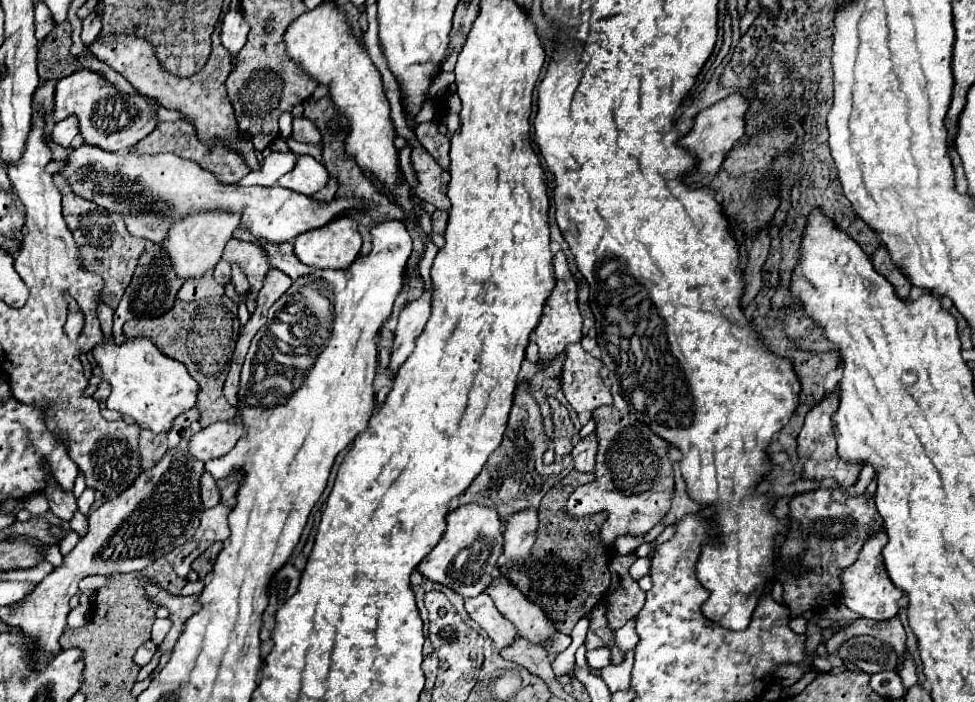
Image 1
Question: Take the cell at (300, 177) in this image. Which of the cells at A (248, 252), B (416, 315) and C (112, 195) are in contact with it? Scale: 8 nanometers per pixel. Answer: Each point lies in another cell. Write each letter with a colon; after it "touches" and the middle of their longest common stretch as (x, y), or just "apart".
A: apart
B: apart
C: touches (294, 190)

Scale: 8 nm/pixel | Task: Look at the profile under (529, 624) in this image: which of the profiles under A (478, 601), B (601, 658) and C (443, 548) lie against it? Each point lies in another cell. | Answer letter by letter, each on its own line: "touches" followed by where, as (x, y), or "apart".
A: touches (502, 613)
B: apart
C: touches (490, 580)

